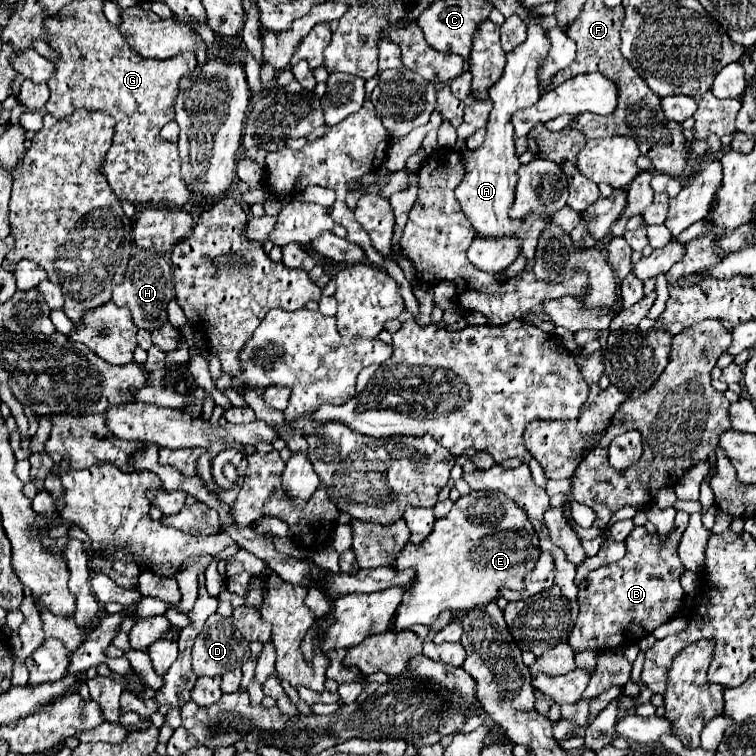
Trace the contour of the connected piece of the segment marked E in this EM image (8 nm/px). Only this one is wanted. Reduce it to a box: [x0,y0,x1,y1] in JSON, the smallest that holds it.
[397,490,539,630]

